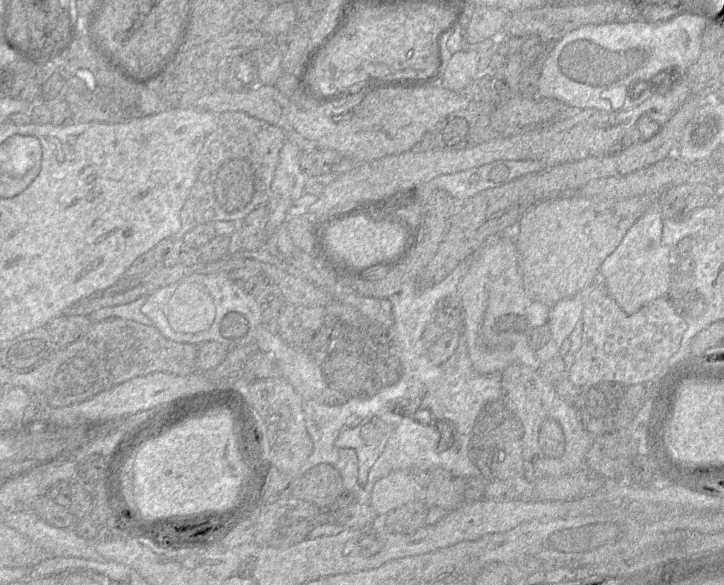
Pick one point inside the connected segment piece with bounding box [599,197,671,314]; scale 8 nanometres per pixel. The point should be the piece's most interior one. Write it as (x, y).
(638, 271)

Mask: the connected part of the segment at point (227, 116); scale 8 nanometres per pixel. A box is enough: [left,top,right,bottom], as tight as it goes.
[124,111,287,279]

